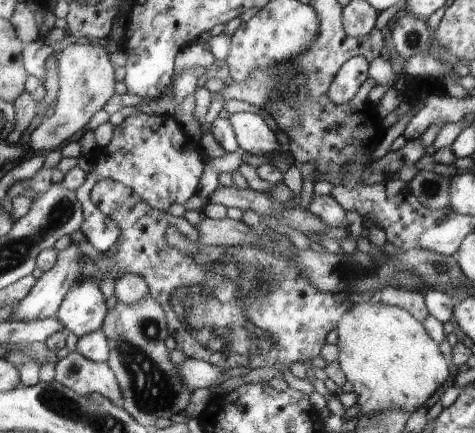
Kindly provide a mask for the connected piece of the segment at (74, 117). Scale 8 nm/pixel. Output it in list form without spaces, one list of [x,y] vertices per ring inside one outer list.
[[[69,39],[58,46],[56,70],[59,80],[57,99],[29,142],[34,152],[43,154],[61,149],[66,142],[74,139],[74,134],[84,130],[90,118],[114,96],[116,84],[108,52],[102,45],[92,46],[89,41],[74,42]]]

